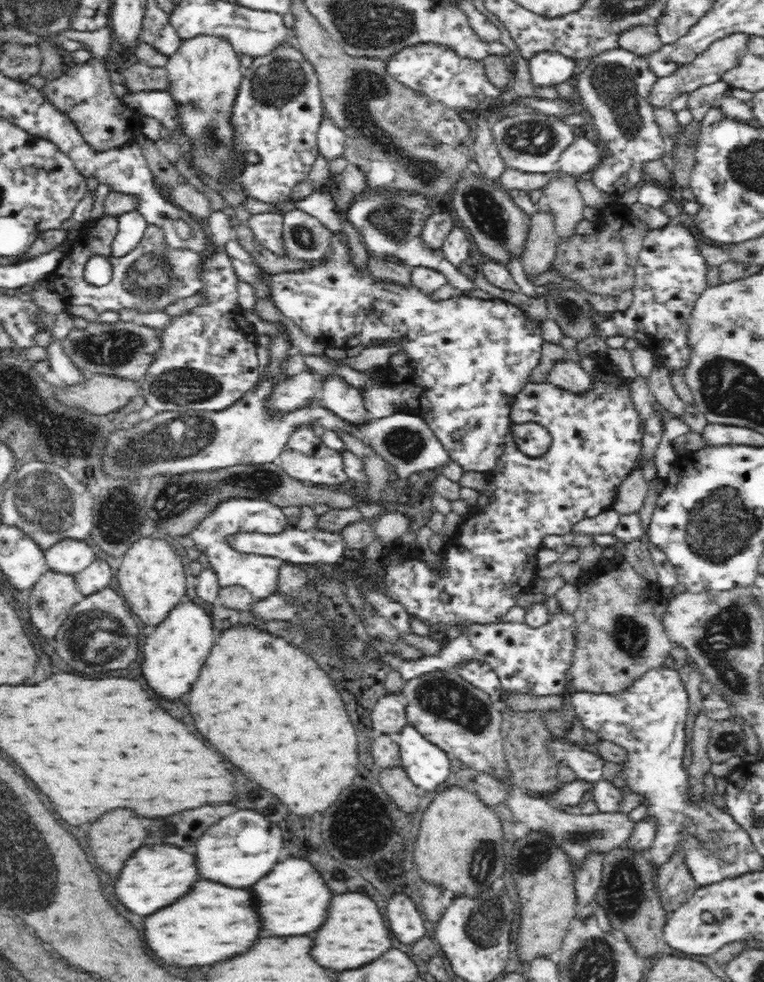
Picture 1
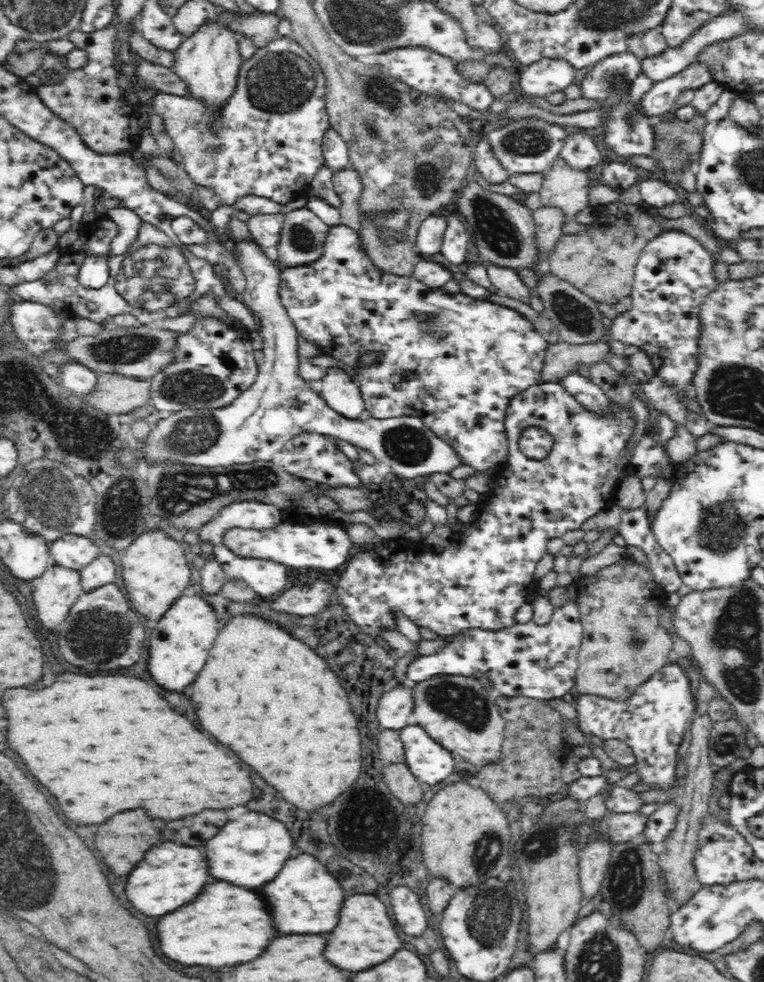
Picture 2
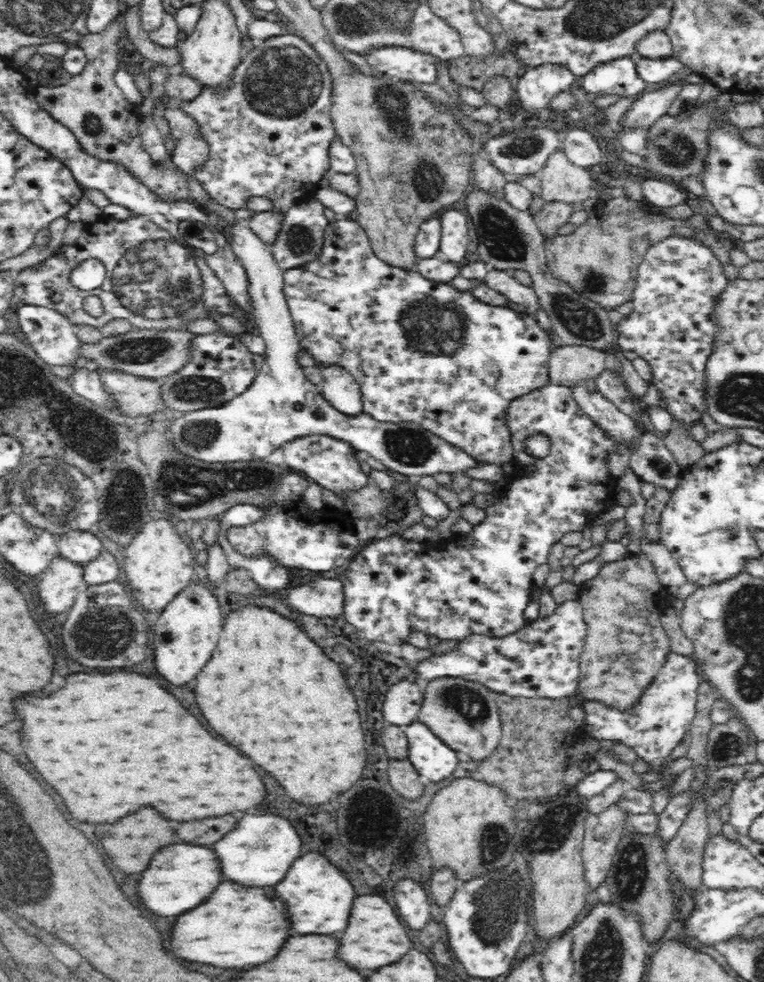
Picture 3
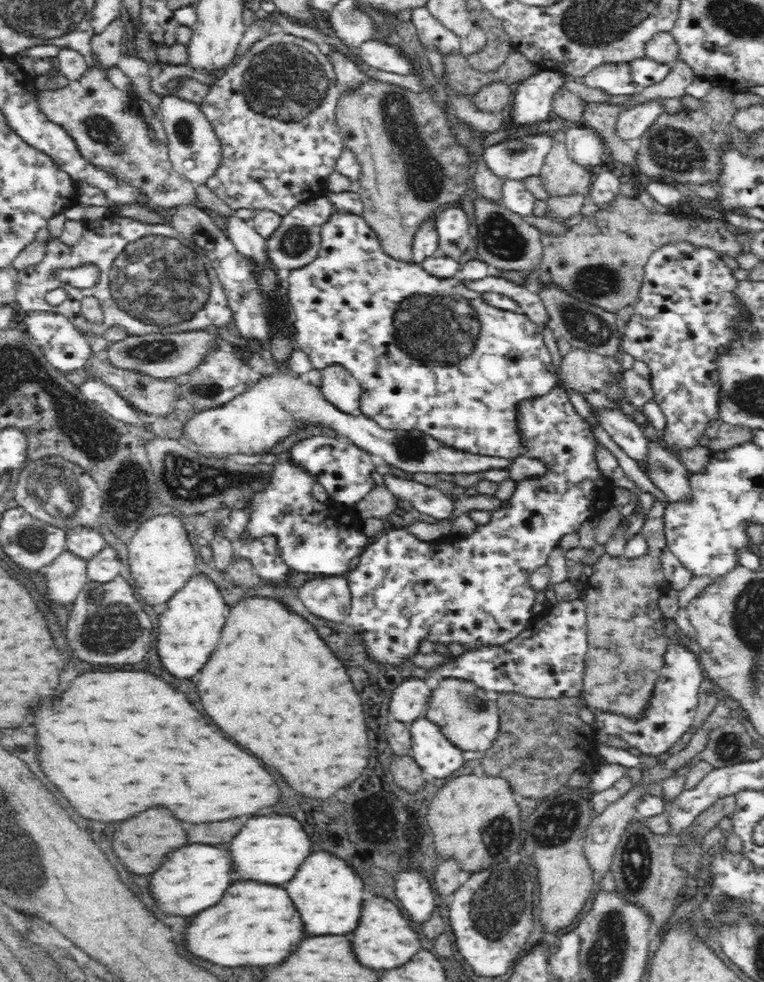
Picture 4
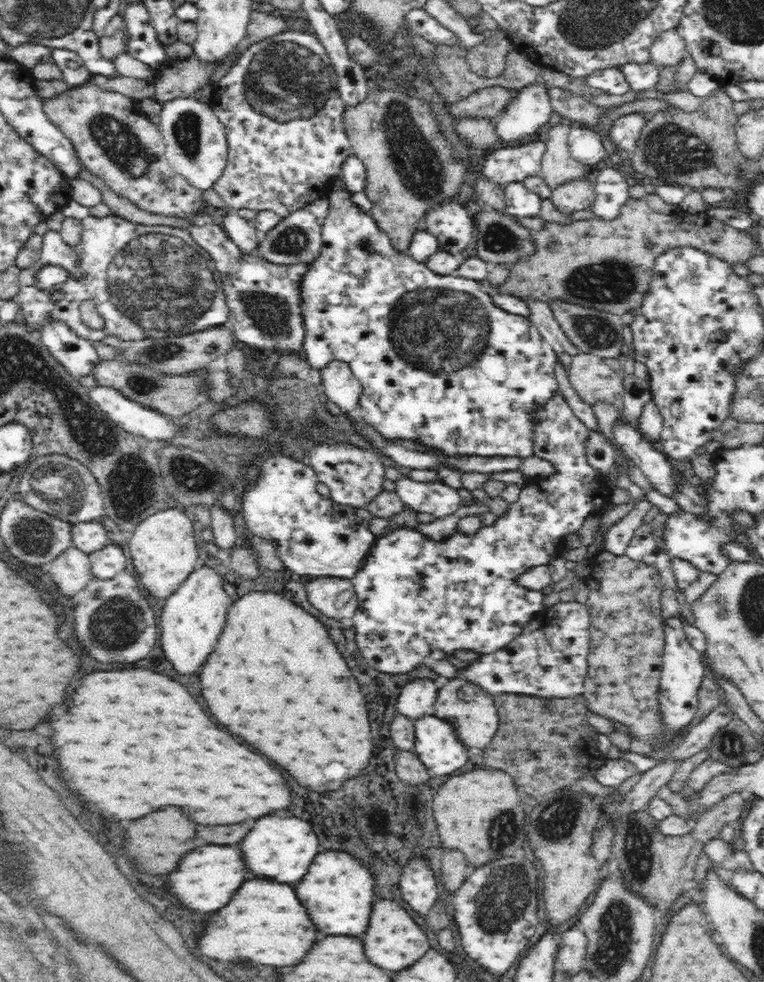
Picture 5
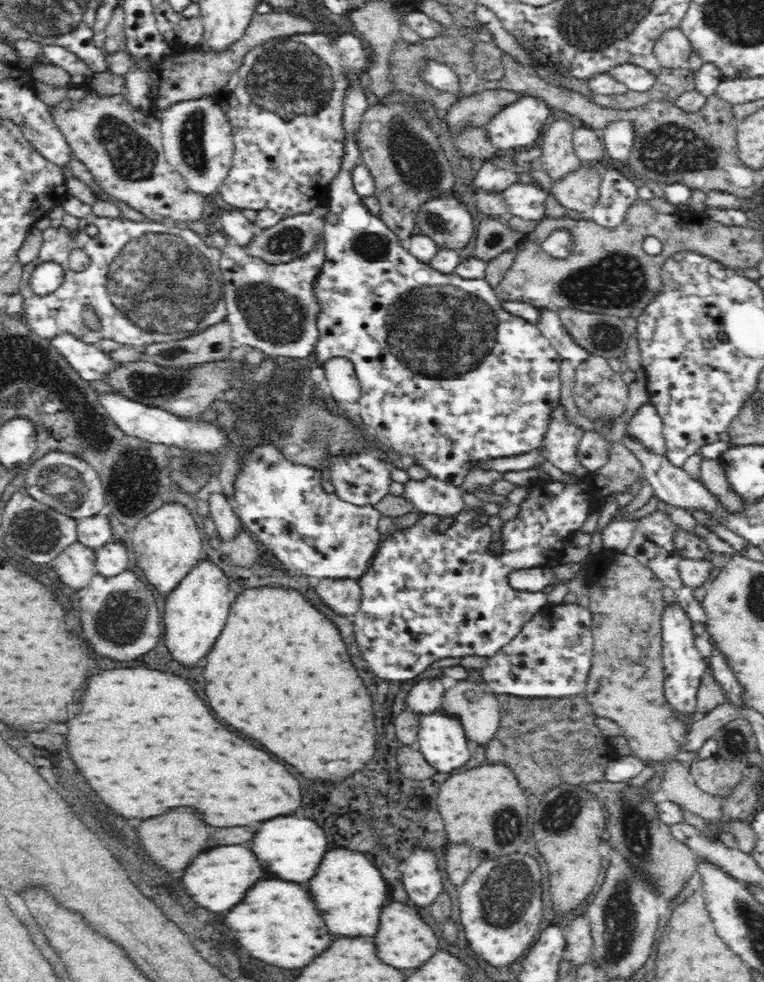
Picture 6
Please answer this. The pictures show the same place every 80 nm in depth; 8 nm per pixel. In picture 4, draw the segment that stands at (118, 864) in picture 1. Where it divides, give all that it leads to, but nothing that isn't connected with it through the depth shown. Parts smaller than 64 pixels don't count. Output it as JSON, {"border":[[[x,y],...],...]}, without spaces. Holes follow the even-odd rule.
{"border":[[[156,808],[148,810],[146,814],[138,814],[138,818],[122,822],[122,826],[116,830],[114,848],[118,850],[120,858],[126,862],[126,866],[136,874],[154,874],[162,868],[168,854],[176,852],[178,848],[188,846],[188,832],[184,828],[184,822],[178,820],[168,808]]]}

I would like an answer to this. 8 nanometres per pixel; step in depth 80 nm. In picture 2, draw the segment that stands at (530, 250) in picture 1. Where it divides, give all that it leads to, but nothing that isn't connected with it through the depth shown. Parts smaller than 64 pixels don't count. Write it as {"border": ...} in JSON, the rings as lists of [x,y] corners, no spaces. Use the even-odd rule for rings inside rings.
{"border":[[[542,206],[531,212],[536,225],[538,249],[544,253],[544,258],[554,248],[558,239],[564,234],[562,226],[566,223],[566,215],[562,208]]]}

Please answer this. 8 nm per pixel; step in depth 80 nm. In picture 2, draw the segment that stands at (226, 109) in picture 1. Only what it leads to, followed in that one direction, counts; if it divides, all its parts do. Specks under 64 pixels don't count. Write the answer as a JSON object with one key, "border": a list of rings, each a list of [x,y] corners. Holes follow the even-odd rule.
{"border":[[[220,17],[204,21],[194,34],[185,37],[175,51],[175,64],[172,69],[191,86],[190,97],[206,99],[212,105],[221,107],[234,94],[238,71],[243,64],[242,56],[238,52],[238,41],[236,31],[230,29]]]}

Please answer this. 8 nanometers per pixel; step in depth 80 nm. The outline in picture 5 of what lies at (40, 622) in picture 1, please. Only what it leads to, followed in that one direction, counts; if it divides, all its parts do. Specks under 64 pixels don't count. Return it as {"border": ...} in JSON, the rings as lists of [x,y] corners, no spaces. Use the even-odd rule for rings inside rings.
{"border":[[[74,544],[47,563],[44,568],[54,576],[54,582],[64,594],[84,590],[93,577],[89,554]]]}

